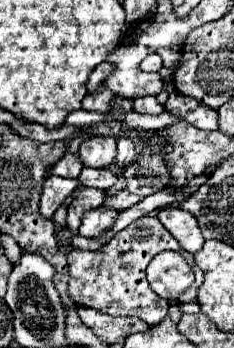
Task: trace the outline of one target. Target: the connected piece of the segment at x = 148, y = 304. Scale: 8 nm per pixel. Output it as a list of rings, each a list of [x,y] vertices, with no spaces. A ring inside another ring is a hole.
[[[140,217],[138,221],[130,223],[126,229],[122,229],[106,247],[100,247],[98,251],[70,251],[68,253],[68,265],[70,265],[70,297],[82,305],[92,307],[100,313],[112,315],[112,317],[128,317],[136,315],[148,325],[156,325],[162,317],[168,313],[168,301],[158,297],[150,285],[146,283],[146,267],[152,261],[154,255],[158,255],[164,249],[178,251],[182,255],[188,255],[180,243],[162,227],[162,223],[156,217]]]

